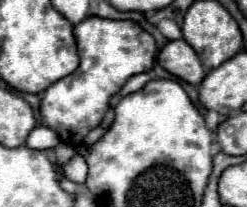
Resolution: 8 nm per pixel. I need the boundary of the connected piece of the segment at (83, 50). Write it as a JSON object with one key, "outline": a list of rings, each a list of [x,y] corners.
{"outline":[[[85,18],[75,26],[79,68],[49,86],[41,98],[43,126],[51,126],[61,136],[61,142],[79,148],[83,136],[97,128],[109,110],[109,100],[123,88],[123,84],[141,72],[149,72],[155,62],[155,40],[139,24],[131,20]]]}

